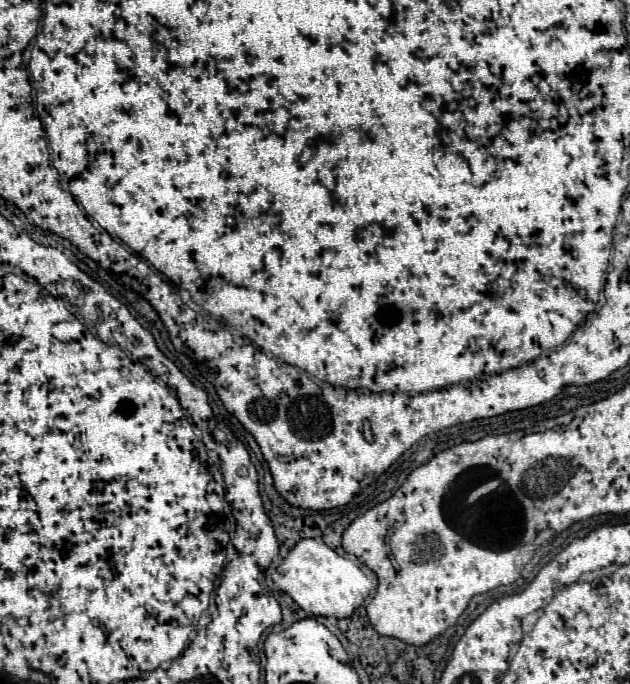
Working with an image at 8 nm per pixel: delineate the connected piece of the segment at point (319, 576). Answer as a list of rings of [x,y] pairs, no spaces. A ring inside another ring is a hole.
[[[300,539],[284,557],[284,561],[274,569],[272,573],[272,581],[274,585],[288,593],[304,611],[312,613],[312,615],[322,615],[322,617],[330,617],[334,615],[336,619],[344,619],[350,617],[354,613],[356,607],[362,605],[362,601],[368,597],[370,589],[372,589],[372,581],[362,573],[362,569],[352,563],[350,559],[338,555],[334,549],[330,549],[322,539]]]

